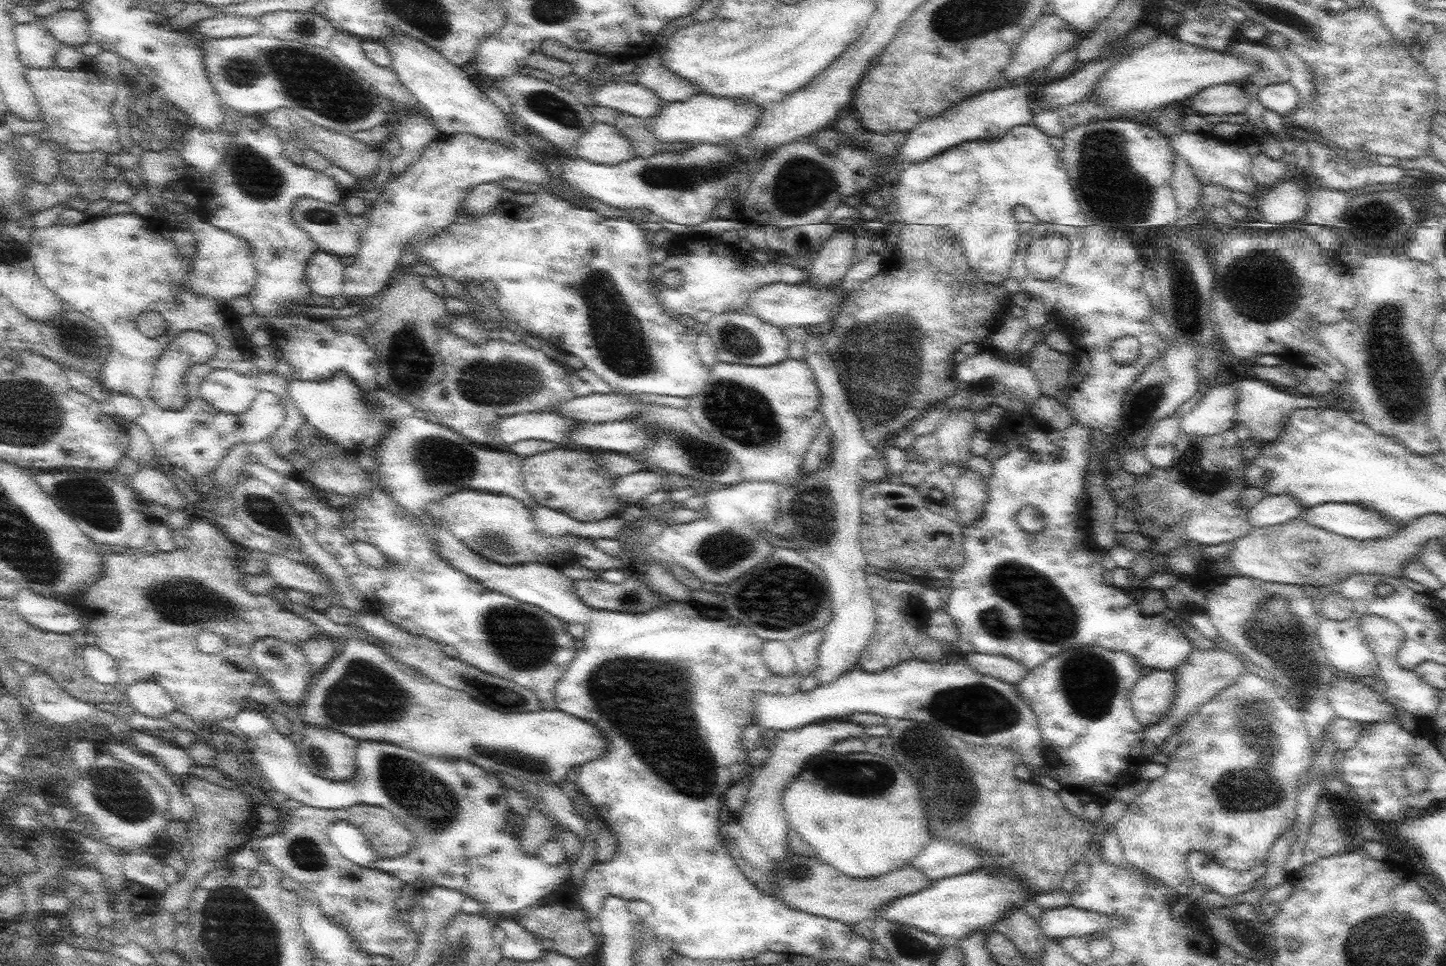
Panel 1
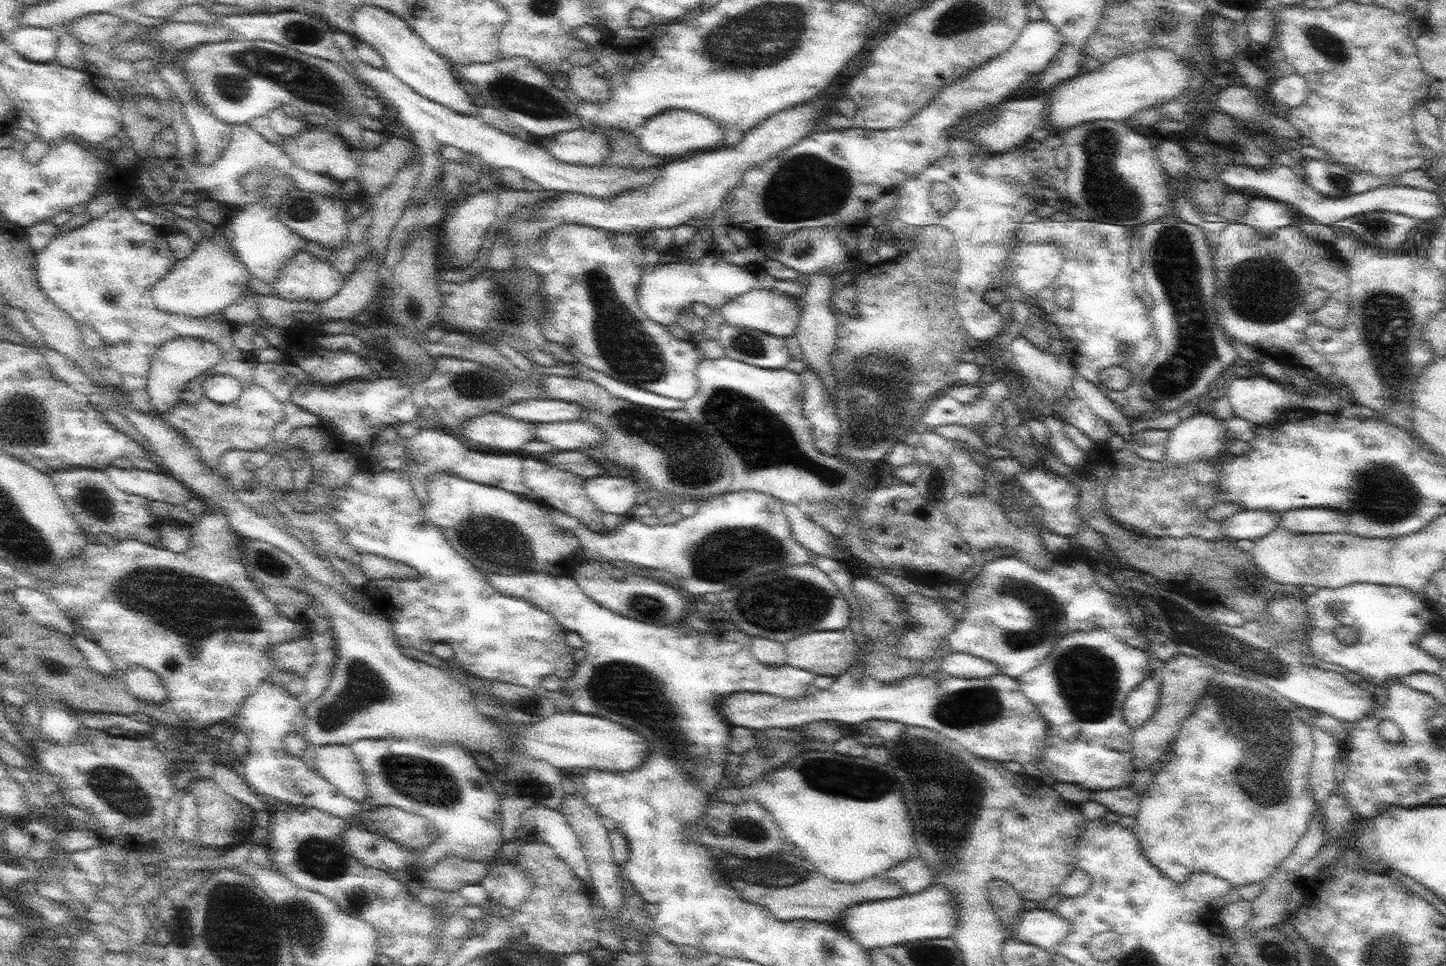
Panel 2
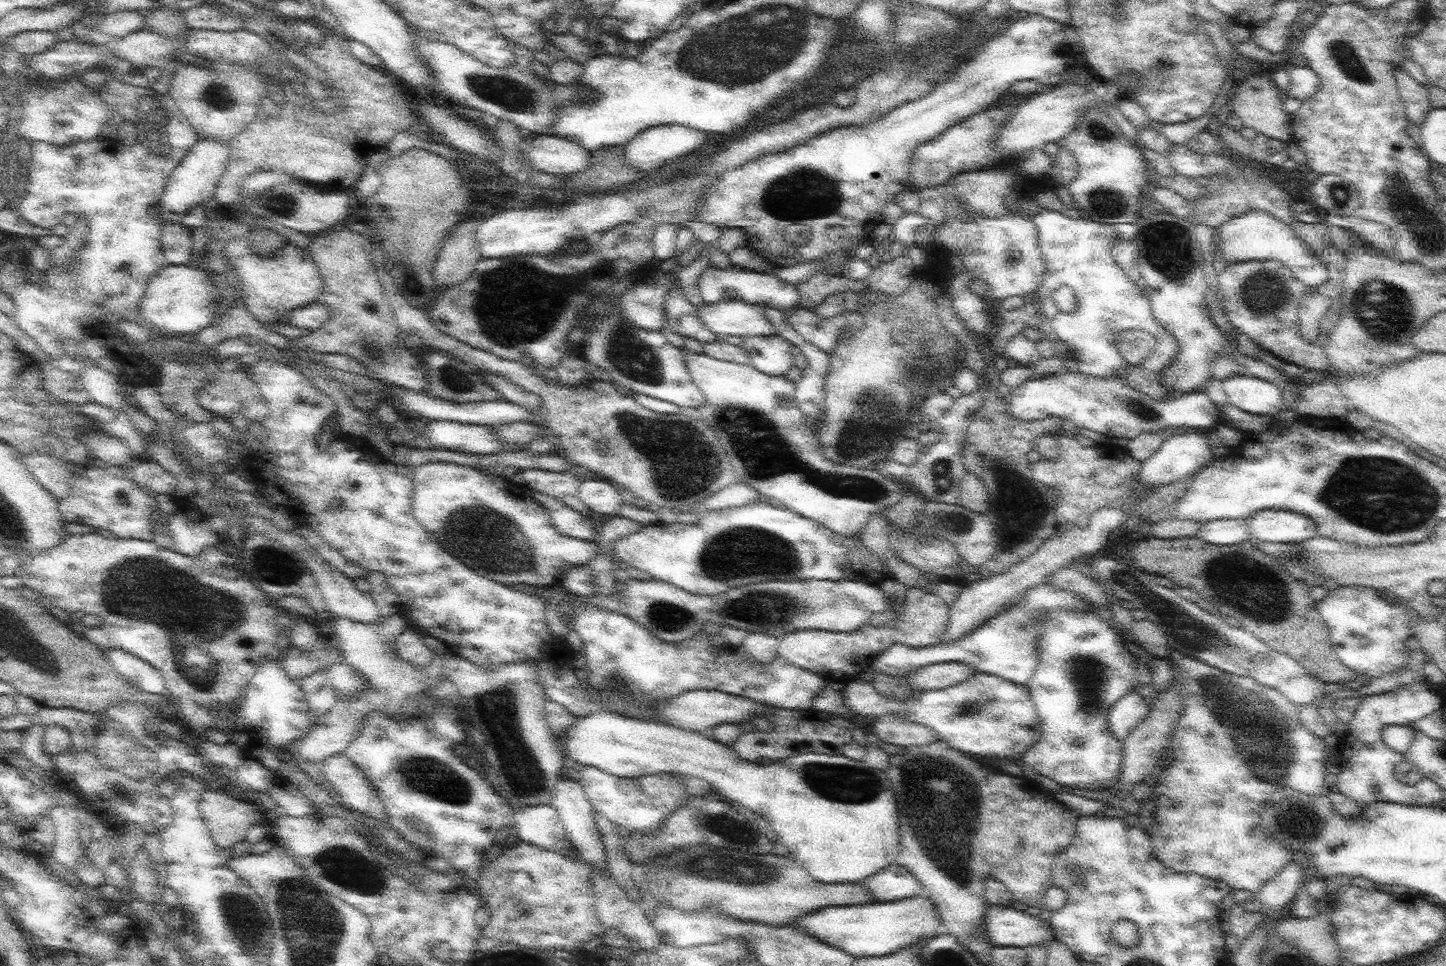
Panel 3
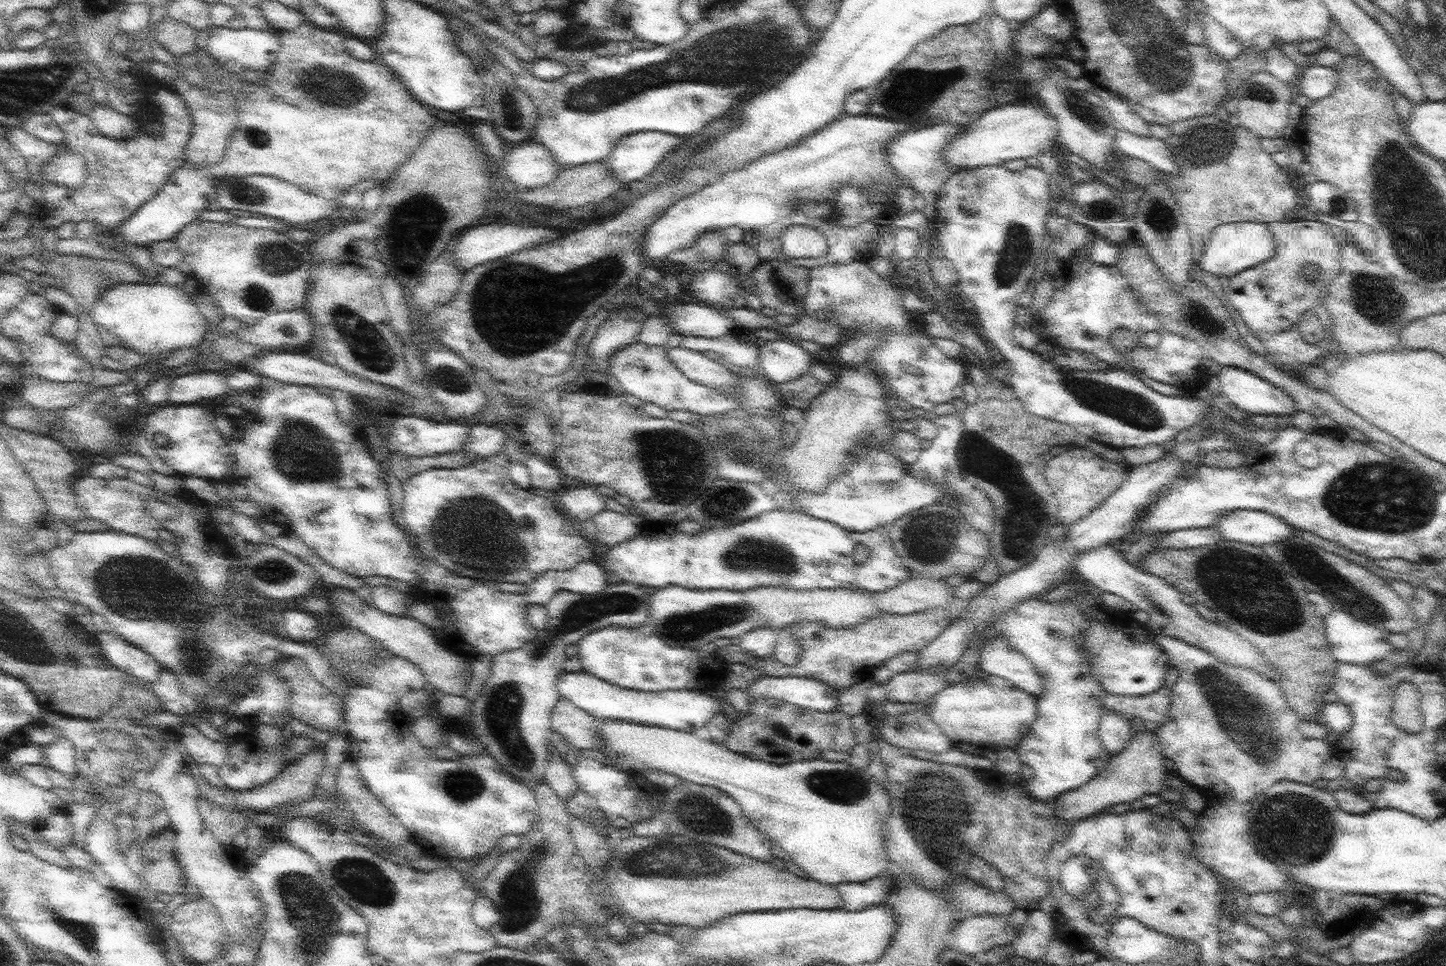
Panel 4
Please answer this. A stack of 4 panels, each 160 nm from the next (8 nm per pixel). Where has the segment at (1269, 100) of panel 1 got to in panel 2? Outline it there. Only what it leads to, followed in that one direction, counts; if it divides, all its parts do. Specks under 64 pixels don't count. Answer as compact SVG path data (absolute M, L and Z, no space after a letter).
M1296 72L1273 81L1268 86L1268 90L1274 102L1283 104L1290 109L1300 106L1310 94L1308 81Z

